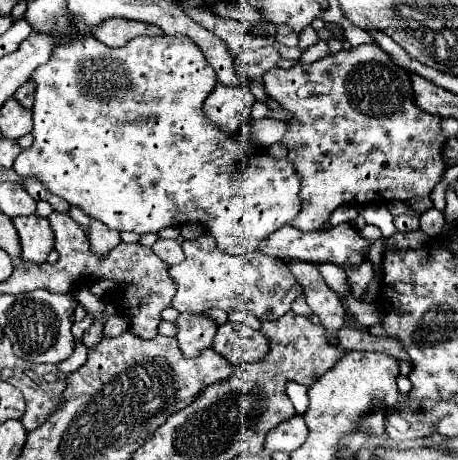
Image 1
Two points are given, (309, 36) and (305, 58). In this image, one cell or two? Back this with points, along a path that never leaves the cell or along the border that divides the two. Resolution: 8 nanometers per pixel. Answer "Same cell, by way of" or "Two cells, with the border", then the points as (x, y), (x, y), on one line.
Two cells, with the border (304, 50), (307, 50), (309, 47), (317, 44), (320, 40)

